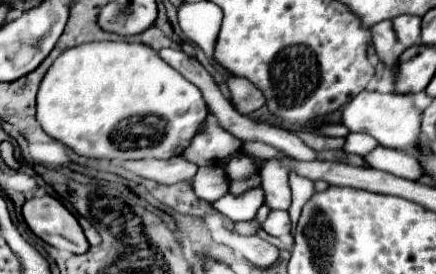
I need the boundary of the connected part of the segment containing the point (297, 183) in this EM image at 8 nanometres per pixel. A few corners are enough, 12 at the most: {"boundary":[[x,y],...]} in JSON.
{"boundary":[[289,174],[291,186],[291,234],[294,237],[297,218],[303,204],[315,192],[311,180]]}

